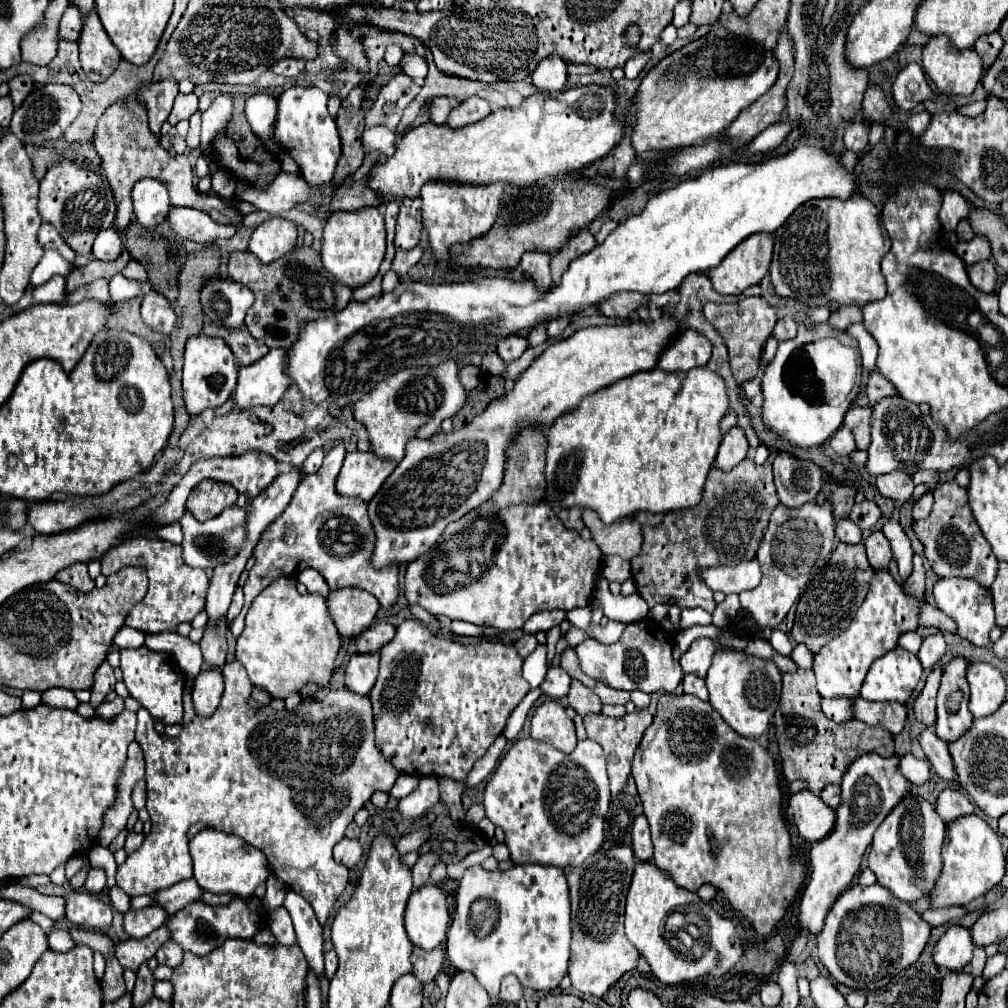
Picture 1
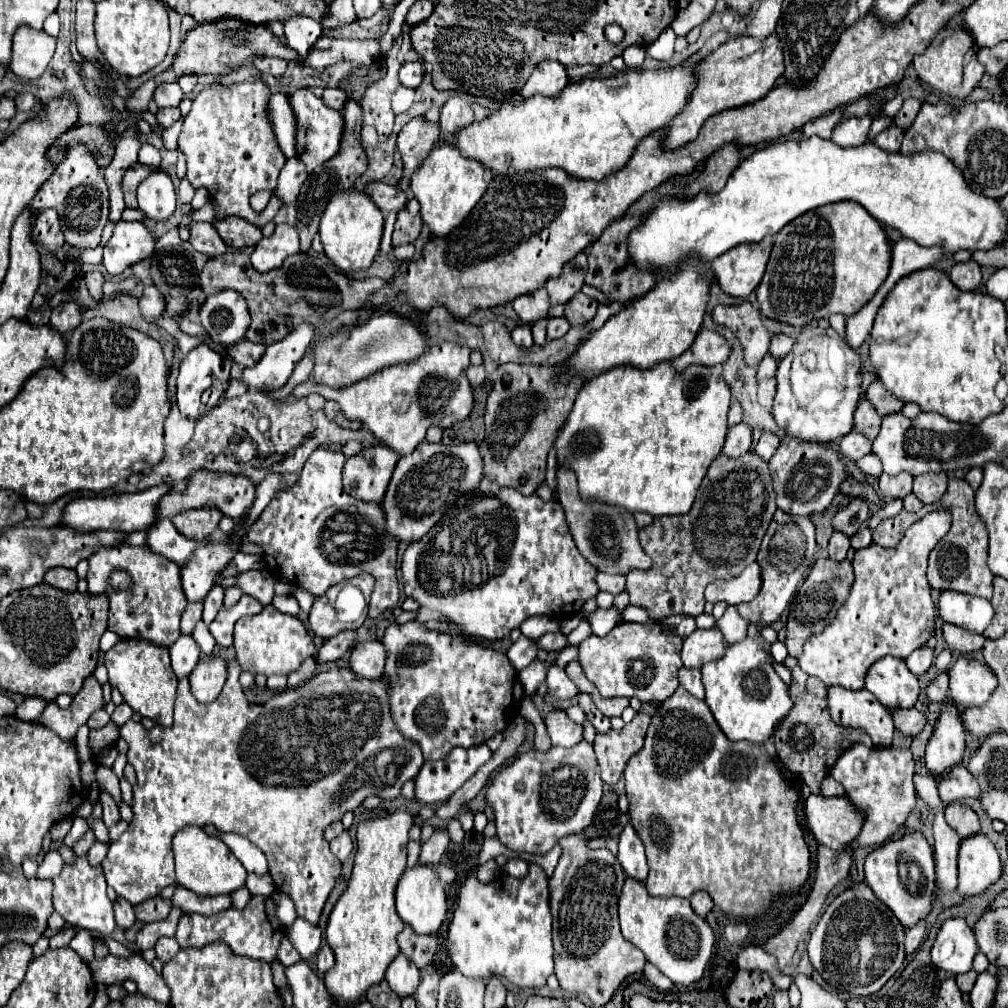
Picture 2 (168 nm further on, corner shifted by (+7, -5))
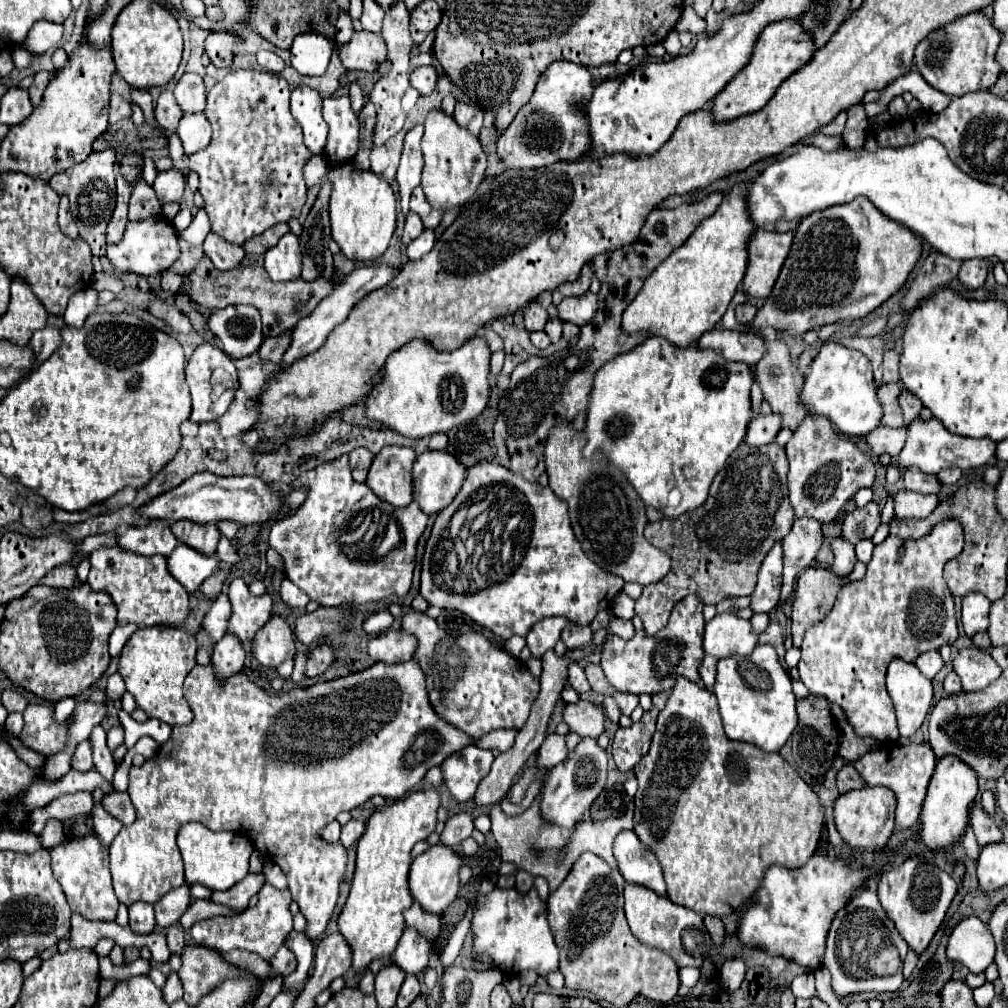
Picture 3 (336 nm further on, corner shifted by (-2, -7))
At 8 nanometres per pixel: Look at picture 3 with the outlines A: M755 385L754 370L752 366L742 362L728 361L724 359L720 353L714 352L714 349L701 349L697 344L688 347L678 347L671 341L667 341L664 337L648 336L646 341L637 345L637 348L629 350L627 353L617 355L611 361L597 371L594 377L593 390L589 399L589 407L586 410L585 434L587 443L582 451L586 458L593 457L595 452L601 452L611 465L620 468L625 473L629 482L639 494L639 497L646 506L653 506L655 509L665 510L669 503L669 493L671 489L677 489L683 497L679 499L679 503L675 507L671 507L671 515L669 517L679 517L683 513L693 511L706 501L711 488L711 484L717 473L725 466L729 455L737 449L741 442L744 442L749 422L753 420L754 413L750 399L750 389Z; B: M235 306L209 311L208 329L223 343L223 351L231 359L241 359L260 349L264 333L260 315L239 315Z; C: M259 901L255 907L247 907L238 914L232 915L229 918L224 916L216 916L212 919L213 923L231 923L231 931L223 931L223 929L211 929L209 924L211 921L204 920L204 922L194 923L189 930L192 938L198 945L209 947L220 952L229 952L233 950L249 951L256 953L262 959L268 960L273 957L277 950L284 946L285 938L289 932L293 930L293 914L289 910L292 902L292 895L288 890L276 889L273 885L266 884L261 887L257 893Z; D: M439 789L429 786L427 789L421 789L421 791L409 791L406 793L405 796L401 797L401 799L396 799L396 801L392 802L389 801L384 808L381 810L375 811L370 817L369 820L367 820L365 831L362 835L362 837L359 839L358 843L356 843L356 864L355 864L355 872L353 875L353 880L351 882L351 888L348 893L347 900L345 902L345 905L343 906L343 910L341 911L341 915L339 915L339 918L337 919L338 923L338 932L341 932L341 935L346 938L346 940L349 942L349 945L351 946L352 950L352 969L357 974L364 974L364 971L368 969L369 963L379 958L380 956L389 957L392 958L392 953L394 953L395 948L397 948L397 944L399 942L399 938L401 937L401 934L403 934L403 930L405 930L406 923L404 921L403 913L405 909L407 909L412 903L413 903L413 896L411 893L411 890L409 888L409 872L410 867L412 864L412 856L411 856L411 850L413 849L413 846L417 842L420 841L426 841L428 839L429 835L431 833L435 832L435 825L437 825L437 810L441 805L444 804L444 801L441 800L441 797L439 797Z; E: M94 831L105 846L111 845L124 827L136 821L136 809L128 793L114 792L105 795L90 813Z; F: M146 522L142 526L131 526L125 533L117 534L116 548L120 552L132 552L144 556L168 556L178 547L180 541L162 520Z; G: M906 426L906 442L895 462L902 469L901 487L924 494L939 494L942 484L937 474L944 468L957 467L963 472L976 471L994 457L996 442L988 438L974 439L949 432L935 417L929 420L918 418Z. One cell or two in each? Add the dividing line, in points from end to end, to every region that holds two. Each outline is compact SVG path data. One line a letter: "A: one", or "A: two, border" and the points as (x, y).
A: one
B: one
C: one
D: one
E: two, border (101, 803), (113, 815), (124, 826)
F: one
G: two, border (902, 469), (915, 465), (925, 472), (936, 474)

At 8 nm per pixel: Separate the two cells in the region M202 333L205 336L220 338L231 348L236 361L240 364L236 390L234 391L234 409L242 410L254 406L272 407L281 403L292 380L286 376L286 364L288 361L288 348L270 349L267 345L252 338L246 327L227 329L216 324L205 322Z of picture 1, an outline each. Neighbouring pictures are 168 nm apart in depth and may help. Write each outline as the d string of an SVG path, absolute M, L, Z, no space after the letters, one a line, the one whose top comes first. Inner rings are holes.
M205 322L202 333L205 334L205 336L224 340L225 344L231 348L240 366L247 366L257 362L257 360L263 358L263 355L268 354L270 350L270 348L260 342L260 340L252 338L246 327L227 329L216 326L216 324Z
M288 348L270 349L268 354L247 366L240 366L234 409L242 410L254 406L272 407L281 403L292 380L286 376Z

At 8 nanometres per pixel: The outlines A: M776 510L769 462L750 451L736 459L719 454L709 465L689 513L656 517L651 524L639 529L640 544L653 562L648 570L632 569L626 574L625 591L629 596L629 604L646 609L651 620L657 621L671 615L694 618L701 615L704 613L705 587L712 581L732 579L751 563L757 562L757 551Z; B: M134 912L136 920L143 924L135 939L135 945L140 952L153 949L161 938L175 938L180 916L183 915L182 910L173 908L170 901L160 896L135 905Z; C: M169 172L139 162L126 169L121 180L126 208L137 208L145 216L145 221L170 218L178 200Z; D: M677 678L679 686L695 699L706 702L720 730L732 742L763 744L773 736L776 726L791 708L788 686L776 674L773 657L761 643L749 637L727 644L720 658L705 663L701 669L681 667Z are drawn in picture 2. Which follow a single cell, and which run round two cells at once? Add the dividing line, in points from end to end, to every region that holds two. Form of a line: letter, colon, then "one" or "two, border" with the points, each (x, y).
A: one
B: two, border (173, 908), (161, 920), (143, 924)
C: two, border (158, 169), (137, 187), (137, 207)
D: two, border (701, 669), (701, 681), (705, 700)

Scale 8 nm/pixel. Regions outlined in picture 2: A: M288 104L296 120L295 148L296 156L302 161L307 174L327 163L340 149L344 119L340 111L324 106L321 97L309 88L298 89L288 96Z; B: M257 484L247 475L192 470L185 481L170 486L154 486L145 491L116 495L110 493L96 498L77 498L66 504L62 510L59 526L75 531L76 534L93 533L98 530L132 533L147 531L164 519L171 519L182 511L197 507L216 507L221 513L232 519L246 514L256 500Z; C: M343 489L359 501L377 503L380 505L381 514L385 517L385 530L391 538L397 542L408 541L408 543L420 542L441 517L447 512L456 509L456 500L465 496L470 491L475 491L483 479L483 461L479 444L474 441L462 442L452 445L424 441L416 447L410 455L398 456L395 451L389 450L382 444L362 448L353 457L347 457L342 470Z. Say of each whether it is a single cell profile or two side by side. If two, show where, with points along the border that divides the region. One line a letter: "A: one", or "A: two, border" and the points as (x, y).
A: one
B: two, border (170, 487), (159, 499), (156, 506), (155, 523)
C: two, border (399, 456), (389, 480), (379, 503)

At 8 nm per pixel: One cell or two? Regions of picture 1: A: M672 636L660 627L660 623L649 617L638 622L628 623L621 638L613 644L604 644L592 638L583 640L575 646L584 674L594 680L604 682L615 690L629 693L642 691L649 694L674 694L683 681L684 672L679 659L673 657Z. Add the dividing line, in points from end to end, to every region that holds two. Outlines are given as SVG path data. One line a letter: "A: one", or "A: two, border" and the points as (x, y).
A: one

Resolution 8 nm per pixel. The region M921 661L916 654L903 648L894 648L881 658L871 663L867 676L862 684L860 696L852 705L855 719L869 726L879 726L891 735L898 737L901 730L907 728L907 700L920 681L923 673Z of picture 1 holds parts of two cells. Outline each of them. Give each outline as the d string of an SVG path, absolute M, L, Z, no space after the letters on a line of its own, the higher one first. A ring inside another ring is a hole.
M894 648L871 663L861 687L861 698L872 702L905 703L913 694L923 671L916 654Z
M856 697L852 705L855 719L869 726L879 726L891 735L898 737L907 728L907 704L895 701L872 702Z

